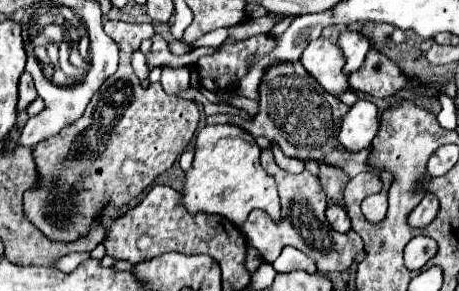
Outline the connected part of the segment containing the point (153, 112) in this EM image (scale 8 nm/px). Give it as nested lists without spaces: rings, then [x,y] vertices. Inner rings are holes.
[[[104,19],[104,31],[120,49],[118,71],[100,87],[78,121],[66,125],[56,137],[40,141],[34,149],[40,183],[38,189],[24,193],[24,211],[52,241],[84,237],[100,207],[122,207],[138,197],[184,153],[200,119],[196,103],[140,87],[130,57],[142,39],[154,35],[152,25]]]

